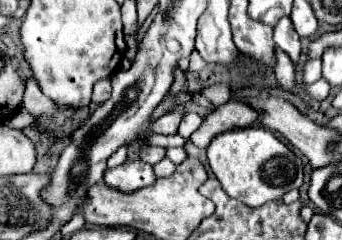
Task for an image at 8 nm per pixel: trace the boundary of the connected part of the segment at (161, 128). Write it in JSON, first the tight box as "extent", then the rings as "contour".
{"extent":[151,112,183,134],"contour":[[[167,112],[161,118],[151,122],[151,130],[157,134],[175,134],[177,126],[181,122],[181,116],[183,116],[181,112]]]}

